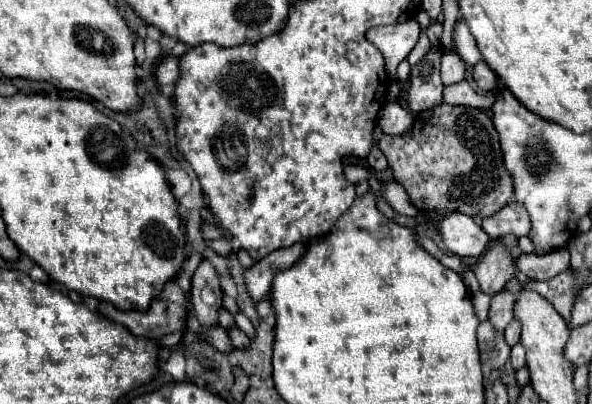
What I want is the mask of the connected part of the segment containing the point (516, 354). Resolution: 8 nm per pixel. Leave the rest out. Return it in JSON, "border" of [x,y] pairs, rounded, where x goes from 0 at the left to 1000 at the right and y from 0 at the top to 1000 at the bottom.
{"border":[[[880,847],[863,861],[863,896],[867,896],[867,911],[870,911],[870,916],[877,916],[877,911],[887,906],[887,871],[883,871]]]}

